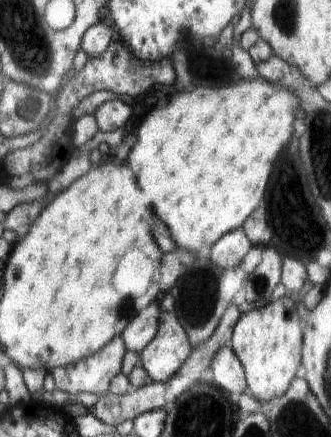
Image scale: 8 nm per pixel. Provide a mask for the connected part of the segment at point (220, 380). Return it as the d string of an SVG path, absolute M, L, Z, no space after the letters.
M221 347L209 365L213 373L214 386L227 391L234 401L238 400L241 393L247 393L244 367L239 363L240 359L237 357L231 347Z

